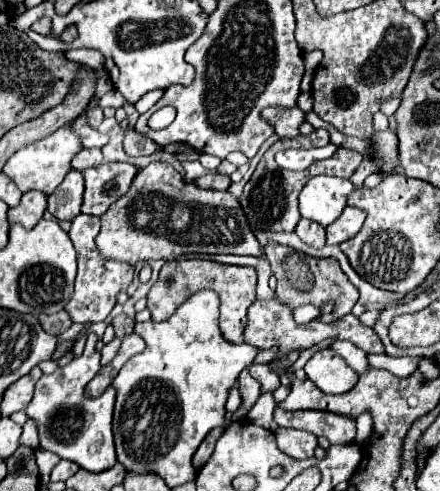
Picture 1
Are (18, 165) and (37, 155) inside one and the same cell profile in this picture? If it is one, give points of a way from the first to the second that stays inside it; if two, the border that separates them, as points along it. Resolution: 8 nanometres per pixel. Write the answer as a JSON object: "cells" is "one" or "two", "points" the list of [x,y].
{"cells":"one","points":[[27,161]]}

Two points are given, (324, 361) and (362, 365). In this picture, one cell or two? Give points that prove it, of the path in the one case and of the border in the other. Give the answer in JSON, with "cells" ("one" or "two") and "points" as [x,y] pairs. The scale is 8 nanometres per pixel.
{"cells":"two","points":[[330,347],[333,352],[339,353],[346,363],[359,374]]}

